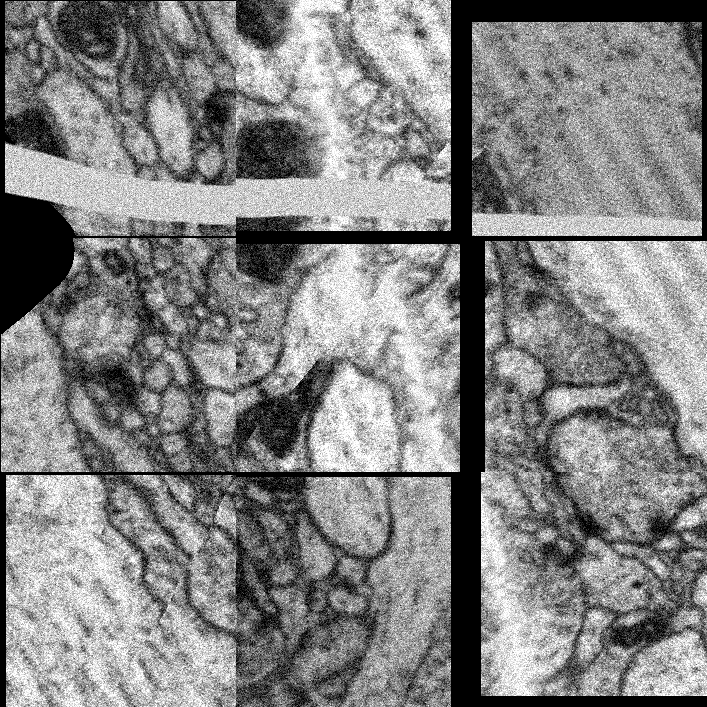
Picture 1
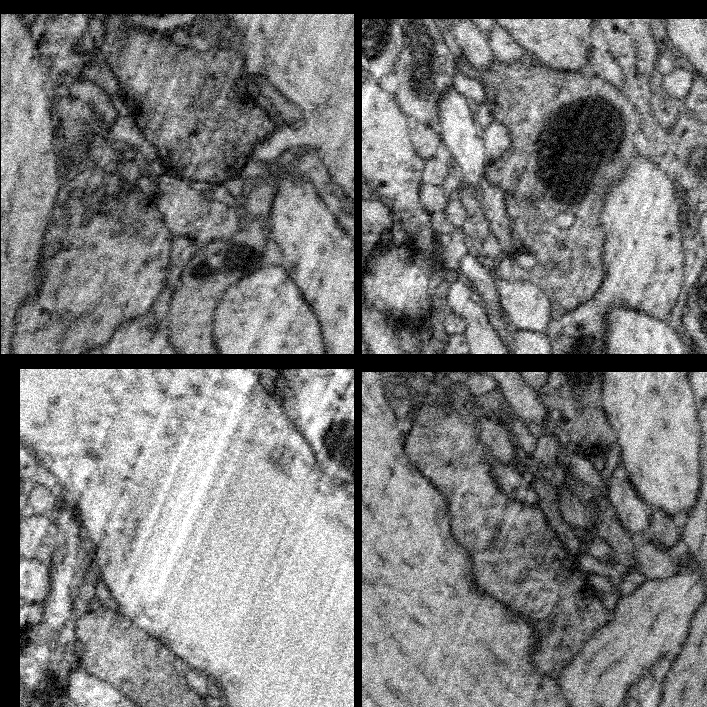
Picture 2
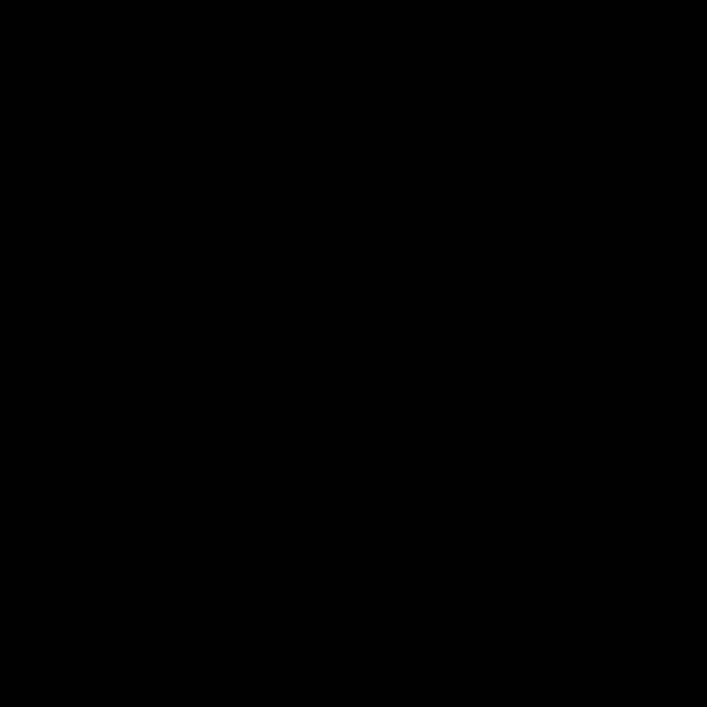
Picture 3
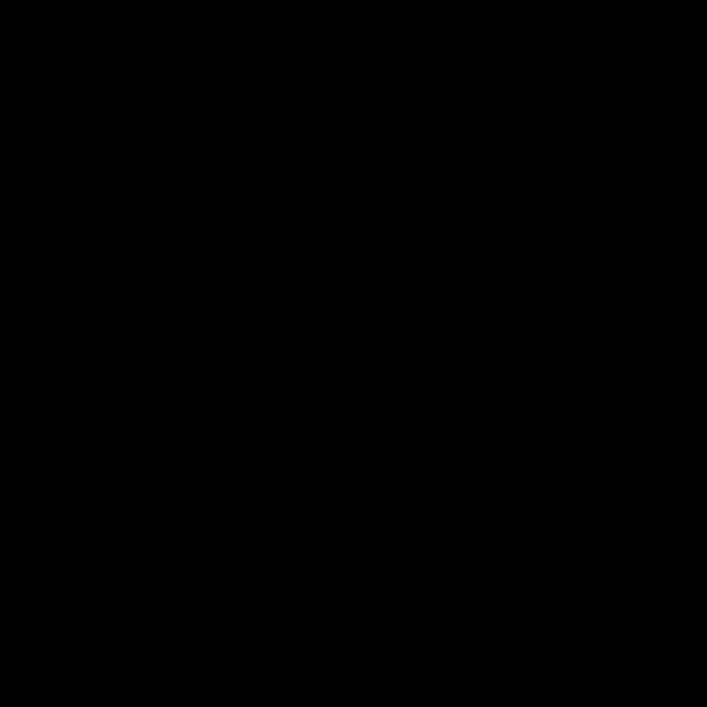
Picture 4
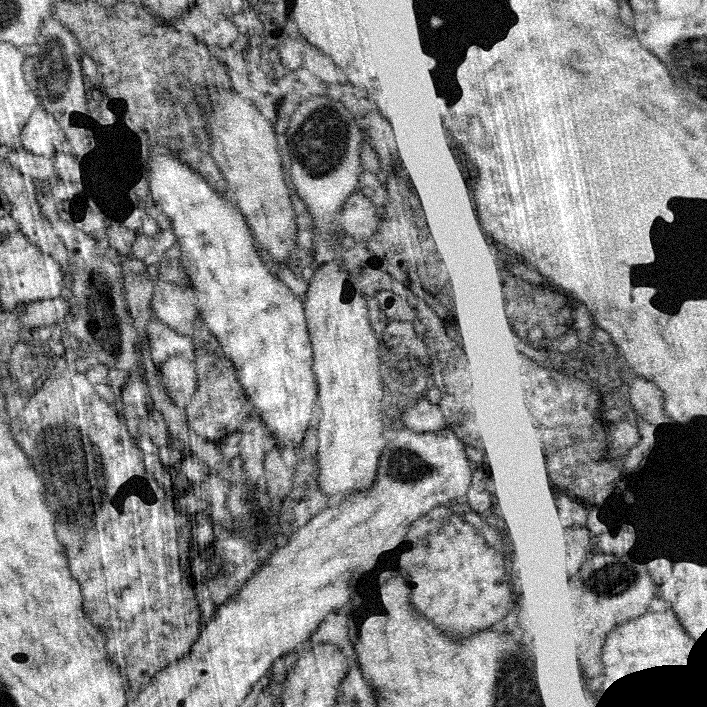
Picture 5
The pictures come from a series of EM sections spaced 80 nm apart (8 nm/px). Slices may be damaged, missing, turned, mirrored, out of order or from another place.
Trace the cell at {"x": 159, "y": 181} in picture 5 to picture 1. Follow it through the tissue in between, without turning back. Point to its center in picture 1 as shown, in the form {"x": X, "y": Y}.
{"x": 355, "y": 446}

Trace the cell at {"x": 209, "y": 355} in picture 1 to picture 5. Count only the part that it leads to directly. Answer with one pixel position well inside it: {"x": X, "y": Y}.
{"x": 171, "y": 306}

